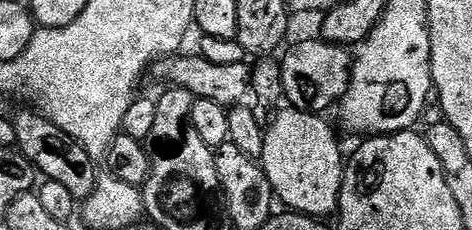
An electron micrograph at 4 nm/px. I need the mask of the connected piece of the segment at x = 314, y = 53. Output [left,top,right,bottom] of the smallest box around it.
[280,37,354,113]

